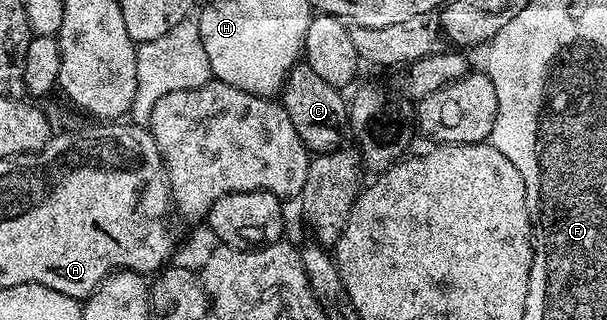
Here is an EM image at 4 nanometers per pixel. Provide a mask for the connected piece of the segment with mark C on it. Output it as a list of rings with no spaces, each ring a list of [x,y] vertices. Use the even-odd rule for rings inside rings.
[[[298,63],[288,73],[282,90],[282,104],[286,115],[290,115],[290,123],[294,123],[294,131],[302,139],[302,143],[313,154],[329,153],[345,144],[344,133],[349,132],[349,102],[337,86],[326,83],[314,72],[314,67],[306,63]]]

